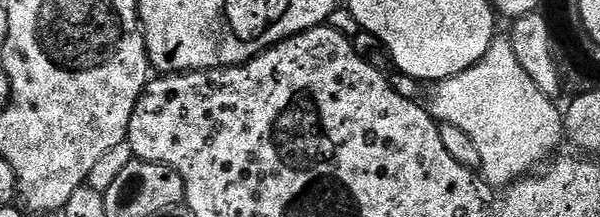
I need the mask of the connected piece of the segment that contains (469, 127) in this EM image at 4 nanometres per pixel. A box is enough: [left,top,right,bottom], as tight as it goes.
[425,35,564,189]

